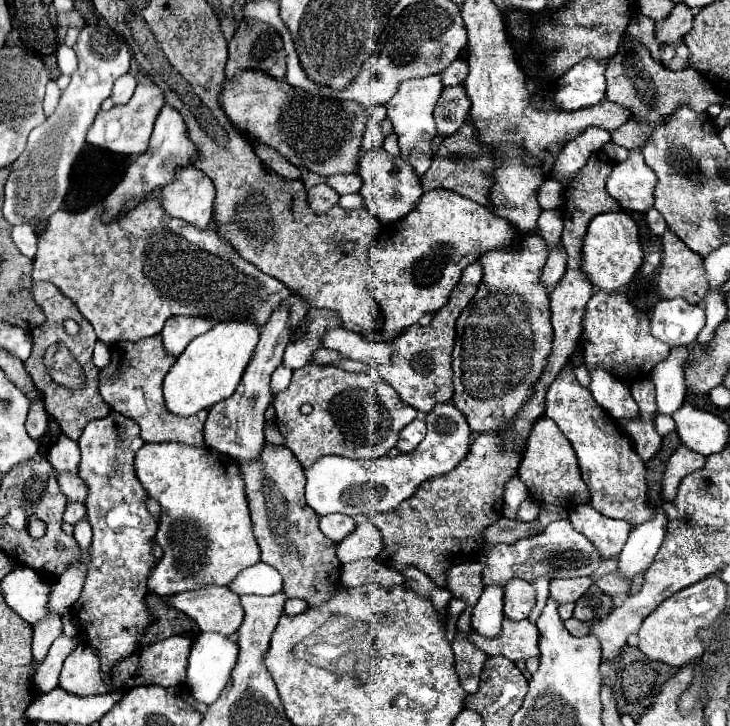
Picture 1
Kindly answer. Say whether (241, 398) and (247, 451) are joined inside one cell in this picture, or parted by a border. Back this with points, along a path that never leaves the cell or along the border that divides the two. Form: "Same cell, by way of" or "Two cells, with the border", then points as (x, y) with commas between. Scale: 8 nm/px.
Same cell, by way of (247, 425)

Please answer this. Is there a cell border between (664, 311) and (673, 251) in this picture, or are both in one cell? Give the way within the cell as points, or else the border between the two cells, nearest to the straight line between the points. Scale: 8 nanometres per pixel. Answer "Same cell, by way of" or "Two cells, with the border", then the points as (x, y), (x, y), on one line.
Two cells, with the border (661, 298), (684, 298), (688, 303), (702, 304)

